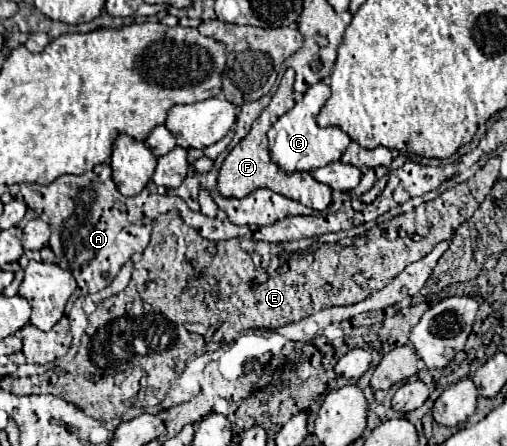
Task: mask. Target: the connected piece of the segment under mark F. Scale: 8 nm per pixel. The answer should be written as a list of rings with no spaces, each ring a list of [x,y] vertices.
[[[288,68],[280,80],[280,86],[276,90],[276,94],[272,96],[272,102],[268,104],[268,108],[258,116],[258,120],[252,124],[252,130],[246,134],[246,138],[240,140],[240,144],[226,156],[222,168],[220,168],[220,176],[218,176],[218,192],[226,198],[244,198],[250,192],[258,190],[258,188],[270,188],[276,194],[282,194],[286,198],[298,200],[300,204],[314,208],[314,210],[324,210],[328,208],[330,200],[332,200],[332,190],[326,184],[320,184],[312,178],[310,172],[300,172],[300,174],[286,174],[284,170],[280,170],[272,160],[270,160],[270,152],[268,152],[268,138],[266,132],[270,130],[270,126],[282,116],[286,114],[292,106],[294,106],[294,70]]]

